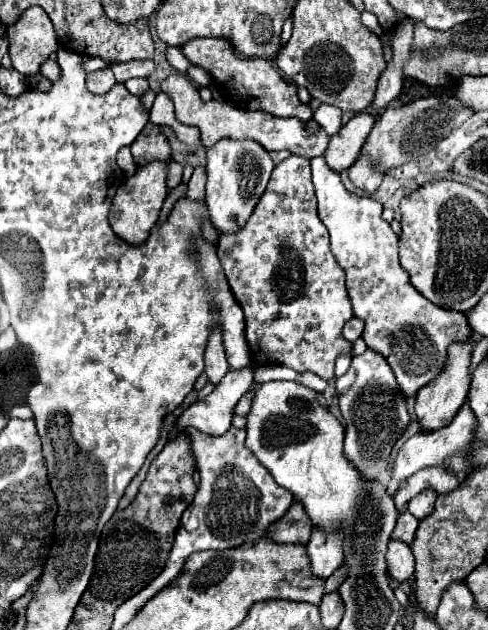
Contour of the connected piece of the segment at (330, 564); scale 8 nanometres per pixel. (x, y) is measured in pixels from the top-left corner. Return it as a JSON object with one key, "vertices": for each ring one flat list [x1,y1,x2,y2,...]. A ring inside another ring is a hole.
{"vertices":[[313,529,311,541,307,543,307,555,311,559,311,573,315,577,331,577,343,565,341,535,321,535,321,531]]}

